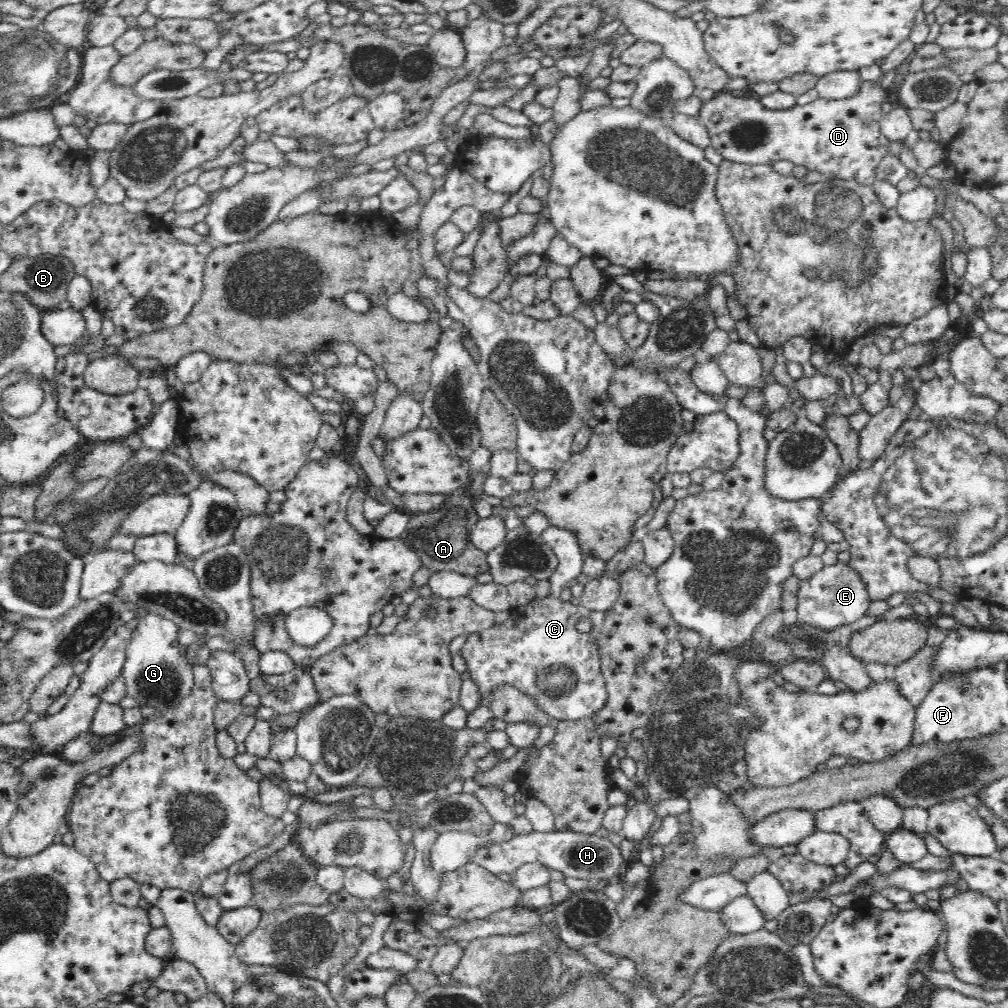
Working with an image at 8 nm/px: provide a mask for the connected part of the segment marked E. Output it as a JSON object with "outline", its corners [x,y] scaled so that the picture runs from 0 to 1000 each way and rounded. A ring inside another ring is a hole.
{"outline":[[[830,558],[826,562],[818,562],[806,573],[795,576],[791,589],[792,618],[802,619],[815,626],[824,626],[849,615],[860,609],[864,595],[859,586],[859,578],[843,561]]]}

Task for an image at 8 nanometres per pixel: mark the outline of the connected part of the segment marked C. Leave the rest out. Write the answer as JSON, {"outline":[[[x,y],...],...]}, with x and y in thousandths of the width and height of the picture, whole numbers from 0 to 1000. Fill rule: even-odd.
{"outline":[[[545,522],[536,530],[538,536],[554,555],[554,562],[547,569],[546,586],[539,593],[530,593],[523,600],[509,604],[511,612],[502,615],[497,620],[465,629],[457,643],[457,650],[461,655],[465,674],[472,679],[476,688],[477,700],[487,700],[488,688],[500,680],[508,680],[516,687],[523,688],[532,695],[544,711],[555,715],[573,715],[577,712],[587,711],[594,706],[603,695],[603,684],[600,669],[596,664],[596,649],[594,646],[594,633],[600,608],[587,609],[576,599],[569,600],[566,596],[558,596],[556,588],[560,581],[577,569],[579,552],[575,539],[568,528],[551,522]],[[575,613],[584,613],[587,622],[584,627],[573,626],[571,620]]]}

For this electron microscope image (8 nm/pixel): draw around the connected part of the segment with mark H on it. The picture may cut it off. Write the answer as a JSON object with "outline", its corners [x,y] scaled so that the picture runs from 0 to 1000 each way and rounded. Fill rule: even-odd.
{"outline":[[[565,823],[550,825],[532,825],[512,827],[502,835],[484,833],[468,851],[467,856],[484,863],[488,868],[510,867],[522,857],[537,856],[546,862],[555,863],[563,871],[579,871],[581,873],[604,873],[613,871],[622,856],[617,851],[614,841],[605,833],[597,831],[594,826],[579,827]]]}

